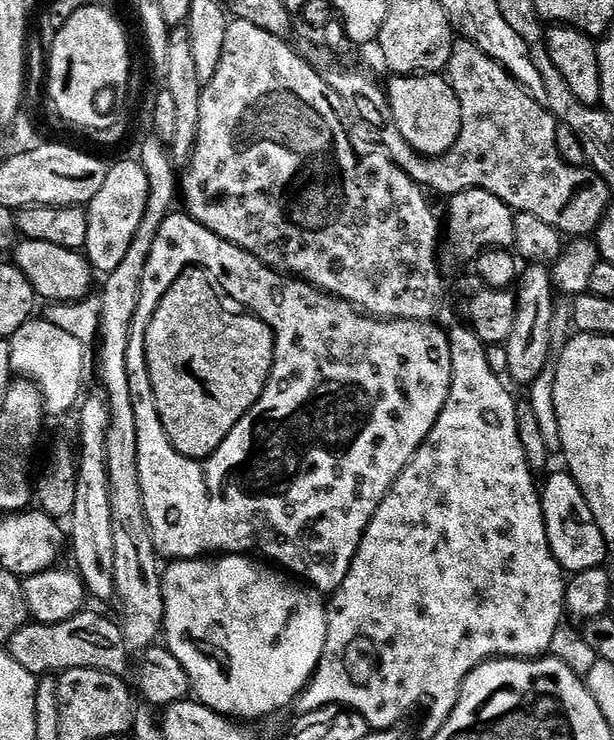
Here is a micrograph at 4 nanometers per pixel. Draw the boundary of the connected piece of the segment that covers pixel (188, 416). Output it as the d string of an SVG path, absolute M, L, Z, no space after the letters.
M187 268L174 286L166 290L146 330L146 366L156 413L168 441L191 460L208 459L212 450L226 442L226 434L230 434L230 430L234 430L234 426L238 426L252 409L254 402L262 398L274 366L276 339L272 328L257 316L246 316L244 305L233 298L224 298L221 304L211 304L211 300L219 296L222 296L221 289L205 268Z

